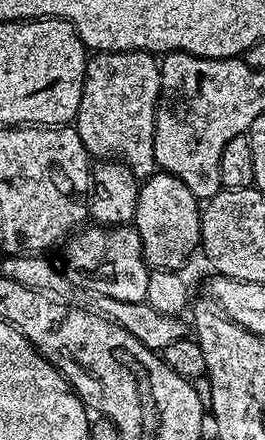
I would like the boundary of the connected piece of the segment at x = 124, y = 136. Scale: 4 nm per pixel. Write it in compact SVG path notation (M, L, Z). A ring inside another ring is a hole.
M99 51L86 61L86 80L80 97L76 130L86 150L94 157L116 157L119 163L145 181L154 174L154 114L158 111L158 96L162 93L162 68L159 60L148 51Z

